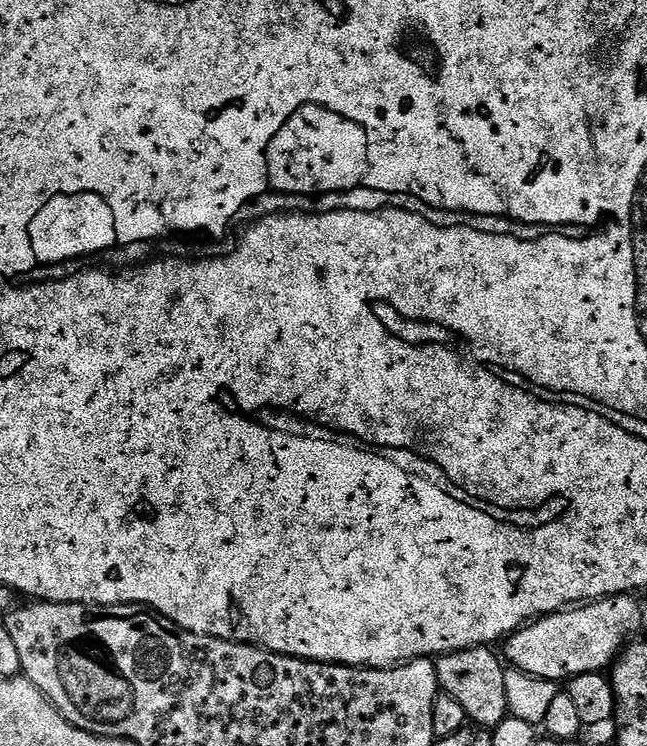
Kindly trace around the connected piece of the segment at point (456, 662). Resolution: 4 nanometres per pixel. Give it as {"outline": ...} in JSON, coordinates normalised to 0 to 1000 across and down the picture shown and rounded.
{"outline":[[[759,867],[722,869],[697,874],[679,881],[672,886],[677,914],[685,932],[702,936],[702,941],[714,945],[720,952],[725,966],[748,979],[768,976],[785,958],[785,942],[782,941],[782,899],[774,881],[760,875]]]}

